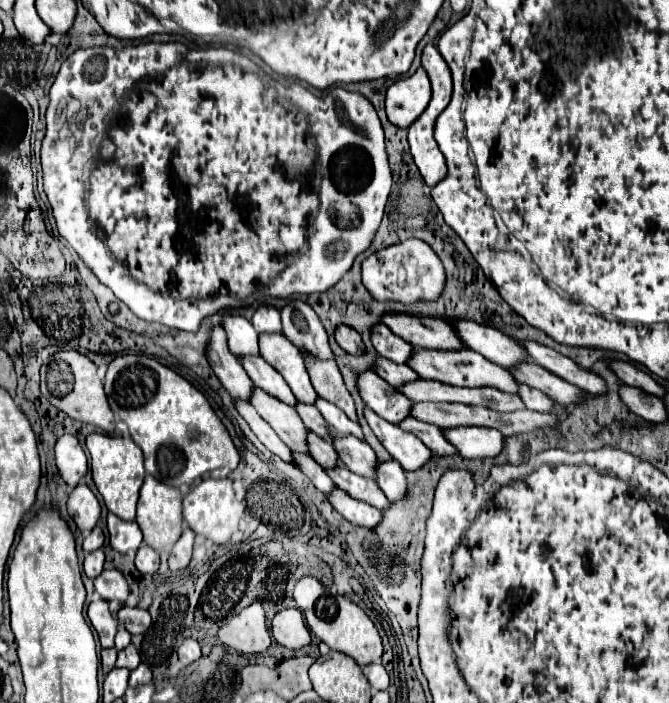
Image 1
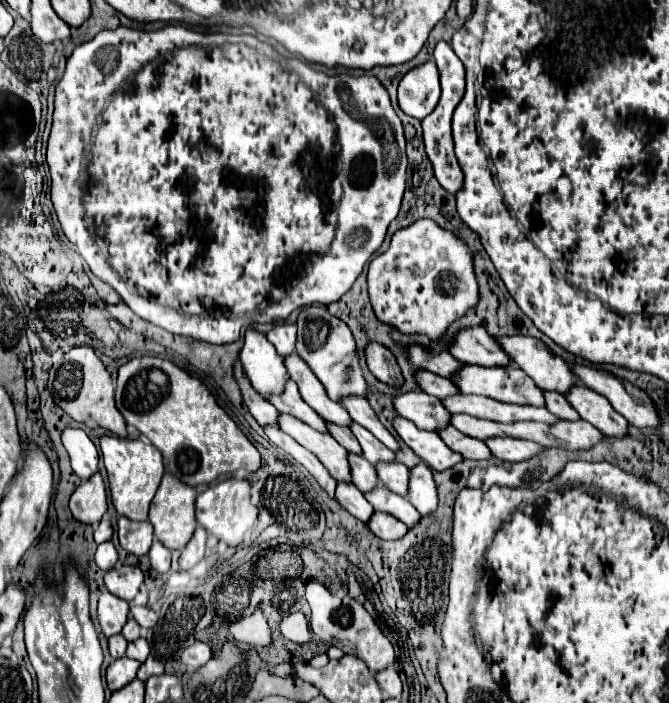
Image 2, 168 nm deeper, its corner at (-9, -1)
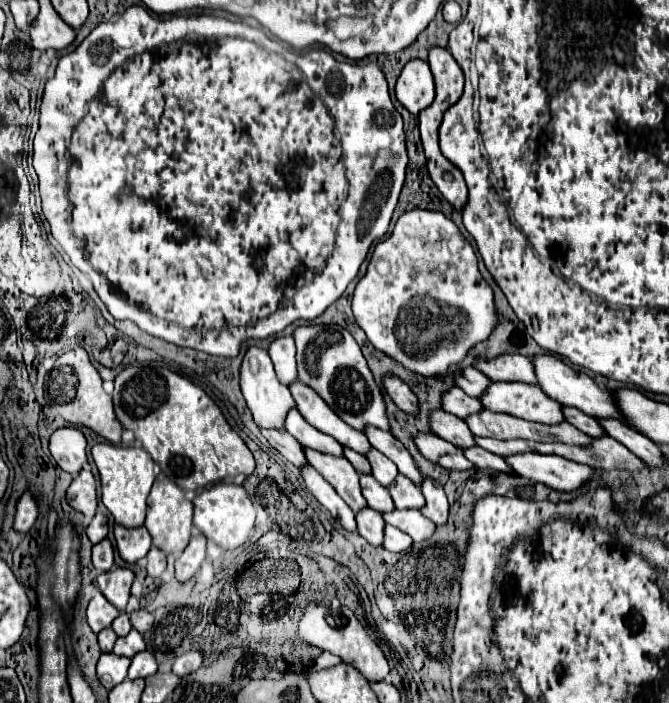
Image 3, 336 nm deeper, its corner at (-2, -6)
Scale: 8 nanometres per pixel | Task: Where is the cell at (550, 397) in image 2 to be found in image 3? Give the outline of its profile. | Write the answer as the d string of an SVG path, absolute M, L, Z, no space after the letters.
M563 406L561 410L563 410L563 414L565 414L565 422L571 422L575 428L579 428L579 430L585 432L585 434L589 434L591 438L599 438L599 436L605 434L605 430L597 424L597 420L595 420L595 418L589 418L589 416L583 414L581 410L577 410L577 408L567 408L567 406Z

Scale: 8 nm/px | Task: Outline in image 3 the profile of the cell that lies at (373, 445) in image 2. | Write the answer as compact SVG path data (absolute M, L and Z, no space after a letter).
M369 450L367 460L371 464L371 474L375 476L375 480L383 486L389 486L395 476L397 476L397 466L393 466L393 462L389 462L389 458L385 458L385 454L381 454L379 450Z

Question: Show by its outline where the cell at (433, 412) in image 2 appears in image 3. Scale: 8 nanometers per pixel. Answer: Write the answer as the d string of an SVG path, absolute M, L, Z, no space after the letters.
M431 410L429 412L429 430L431 430L431 434L435 434L435 436L439 436L459 448L469 448L475 444L473 434L467 428L467 424L461 418L453 416L445 410Z

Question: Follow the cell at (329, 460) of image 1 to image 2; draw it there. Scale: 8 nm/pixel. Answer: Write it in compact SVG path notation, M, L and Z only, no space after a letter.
M350 455L350 465L352 465L352 477L354 485L362 491L368 493L378 487L378 477L374 465L370 465L362 455Z

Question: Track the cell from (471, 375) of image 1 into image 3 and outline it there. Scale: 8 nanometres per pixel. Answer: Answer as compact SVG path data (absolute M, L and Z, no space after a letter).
M489 382L485 394L481 394L481 404L493 412L505 412L523 420L543 424L563 422L561 404L547 398L537 384Z

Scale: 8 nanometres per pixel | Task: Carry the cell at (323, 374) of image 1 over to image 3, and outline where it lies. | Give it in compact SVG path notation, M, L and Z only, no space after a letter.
M365 426L363 432L365 432L369 444L373 448L377 448L379 452L383 452L389 460L393 460L403 476L407 476L415 484L421 484L423 476L419 474L419 470L417 470L411 454L407 452L407 448L397 438L393 438L391 432L381 430L381 428L375 428L375 426Z

